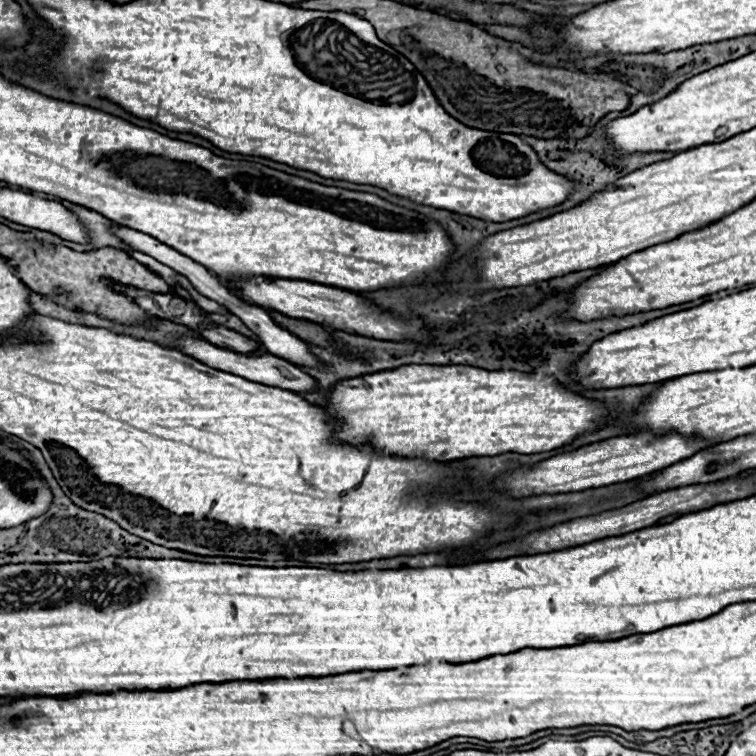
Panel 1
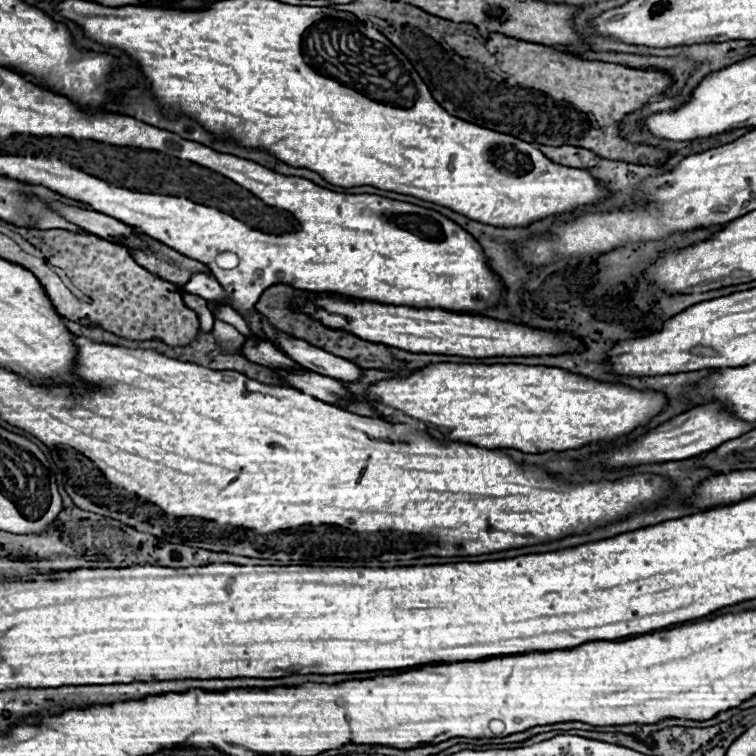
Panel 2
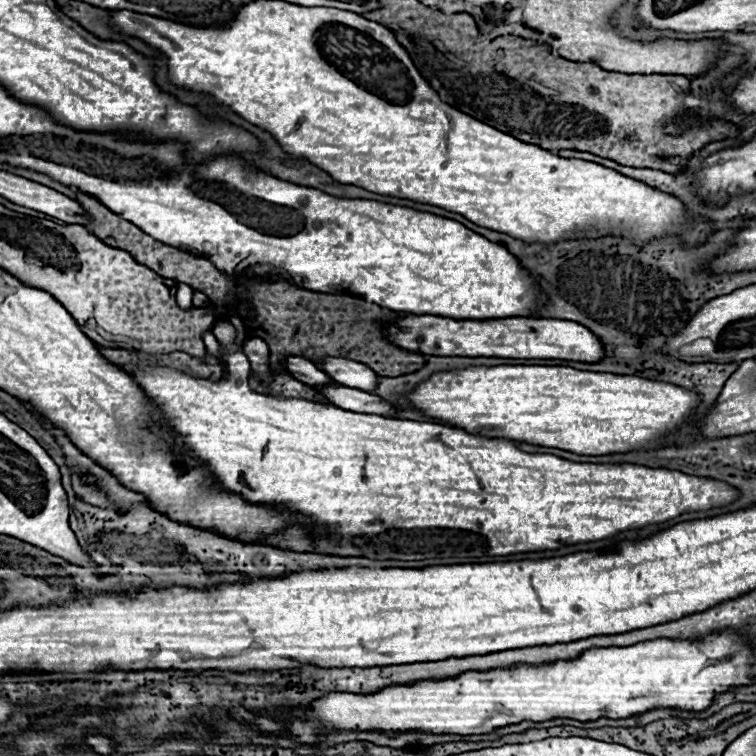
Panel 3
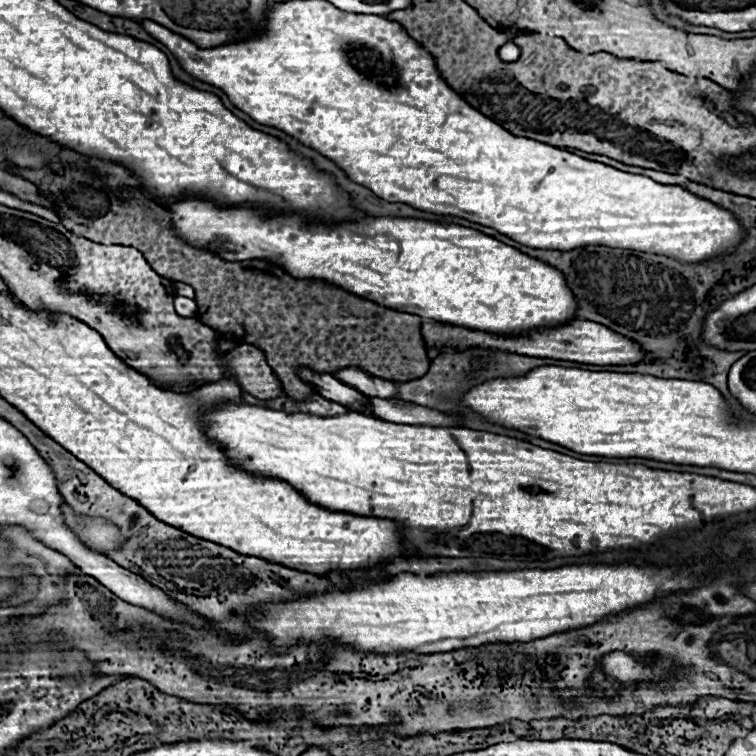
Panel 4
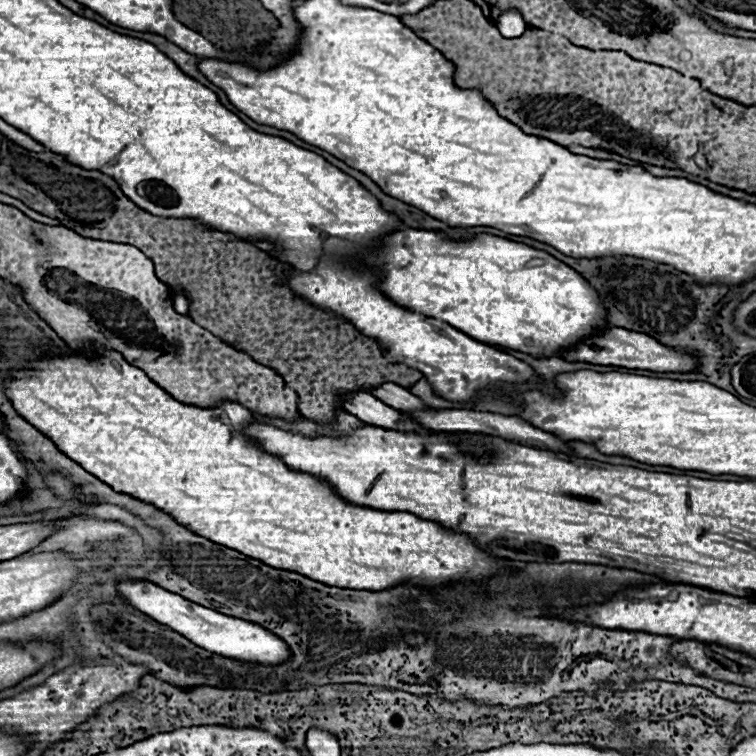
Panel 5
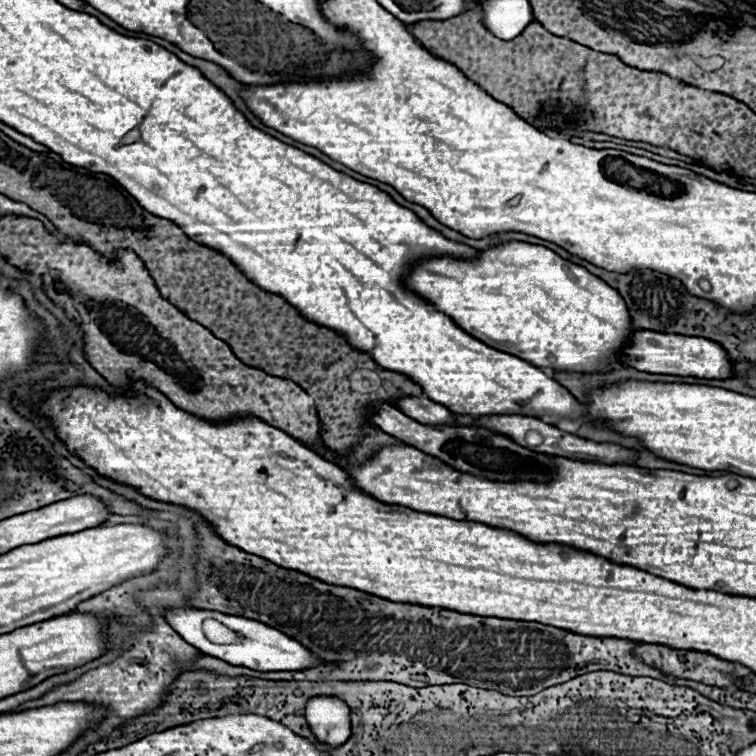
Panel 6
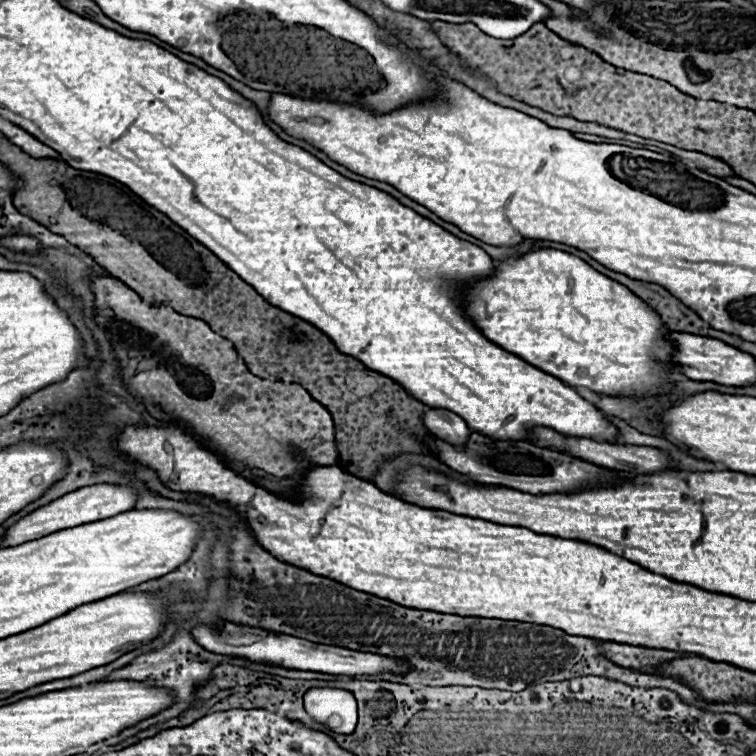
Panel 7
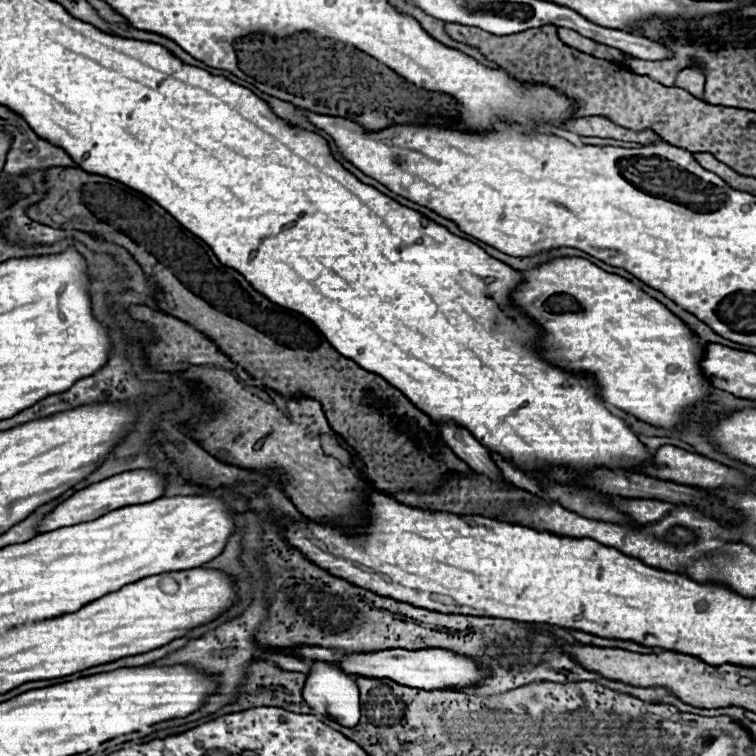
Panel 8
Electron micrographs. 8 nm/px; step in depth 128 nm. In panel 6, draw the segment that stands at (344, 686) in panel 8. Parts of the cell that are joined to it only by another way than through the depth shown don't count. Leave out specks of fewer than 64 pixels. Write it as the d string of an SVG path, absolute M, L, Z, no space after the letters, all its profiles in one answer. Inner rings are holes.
M310 698L306 720L316 740L328 748L338 748L350 738L350 710L338 698Z

